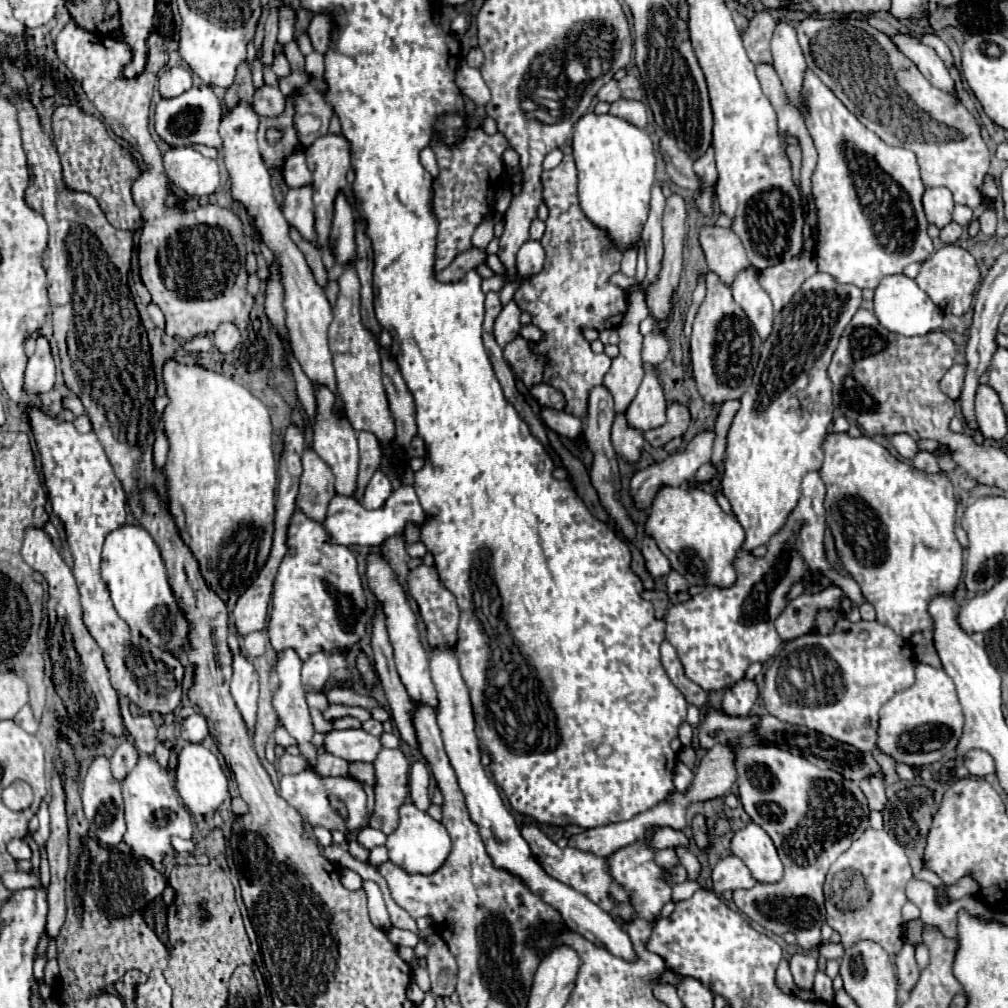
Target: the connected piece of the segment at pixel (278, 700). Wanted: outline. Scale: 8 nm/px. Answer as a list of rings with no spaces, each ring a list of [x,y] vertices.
[[[286,648],[282,652],[276,654],[276,674],[278,674],[278,690],[272,696],[272,706],[282,722],[282,726],[290,732],[290,736],[294,736],[298,740],[298,748],[302,752],[302,756],[308,760],[310,766],[314,766],[316,760],[316,748],[310,742],[312,734],[314,734],[314,726],[310,720],[310,712],[308,712],[308,704],[306,704],[306,696],[304,696],[304,688],[302,688],[302,680],[300,680],[300,670],[302,670],[302,660],[296,654],[296,650]]]

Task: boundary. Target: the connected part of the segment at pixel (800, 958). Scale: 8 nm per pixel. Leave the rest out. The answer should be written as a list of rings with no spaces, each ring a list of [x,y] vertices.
[[[802,952],[794,954],[790,958],[790,970],[794,976],[794,982],[800,990],[812,990],[814,974],[816,974],[816,954],[814,952]]]

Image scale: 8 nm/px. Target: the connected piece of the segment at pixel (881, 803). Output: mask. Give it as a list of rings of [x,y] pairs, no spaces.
[[[874,776],[874,780],[862,780],[860,788],[868,798],[870,810],[880,810],[882,812],[884,806],[886,806],[886,792],[884,792],[882,780],[878,780],[876,776]]]

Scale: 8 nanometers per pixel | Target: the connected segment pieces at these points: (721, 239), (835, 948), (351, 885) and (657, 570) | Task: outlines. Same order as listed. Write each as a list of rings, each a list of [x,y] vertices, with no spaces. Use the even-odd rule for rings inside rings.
[[[704,226],[700,232],[700,244],[710,272],[714,272],[726,286],[732,286],[738,272],[750,266],[746,260],[746,250],[738,244],[738,236],[734,236],[730,228]]]
[[[822,944],[818,948],[818,952],[824,956],[824,958],[834,958],[834,960],[840,960],[842,958],[842,946],[840,944]]]
[[[348,868],[340,870],[340,880],[342,880],[342,884],[344,884],[348,890],[358,890],[358,888],[362,888],[362,884],[364,884],[364,880],[362,880],[354,870],[348,870]]]
[[[646,536],[646,538],[640,542],[640,550],[642,550],[642,554],[644,554],[644,558],[646,558],[646,566],[648,566],[648,570],[650,570],[650,574],[652,574],[654,578],[666,576],[666,574],[672,570],[668,558],[658,550],[656,542],[654,542],[650,536]]]

